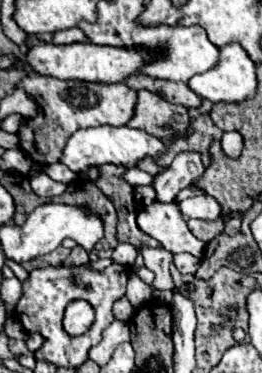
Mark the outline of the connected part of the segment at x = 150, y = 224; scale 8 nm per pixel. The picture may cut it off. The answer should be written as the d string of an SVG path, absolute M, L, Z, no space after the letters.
M193 185L188 186L171 204L155 202L151 206L145 206L137 216L137 224L145 234L159 240L165 250L169 250L173 254L189 252L189 254L201 258L201 254L205 250L205 242L197 240L191 234L191 230L187 228L187 222L183 220L183 214L179 212L179 204L186 198L203 194L205 194L203 190Z

